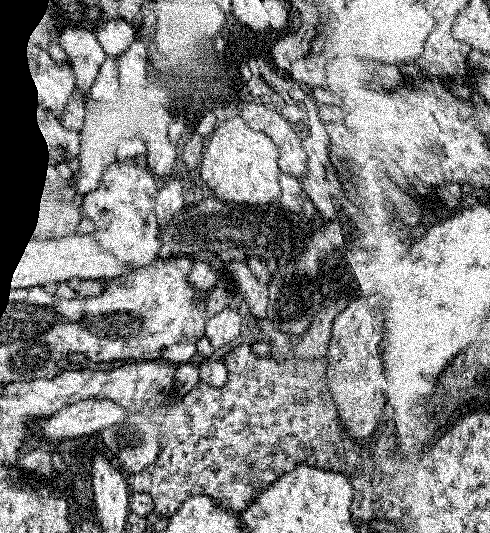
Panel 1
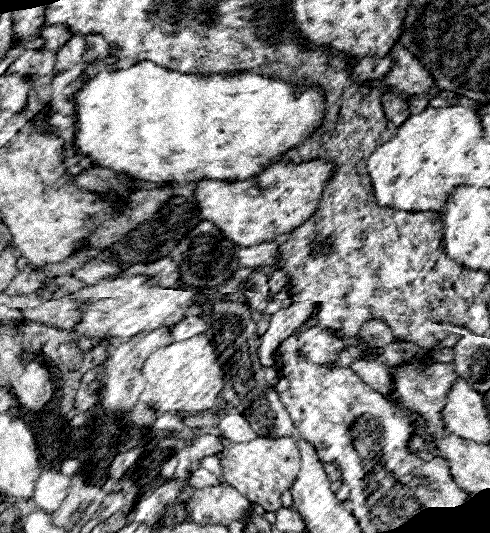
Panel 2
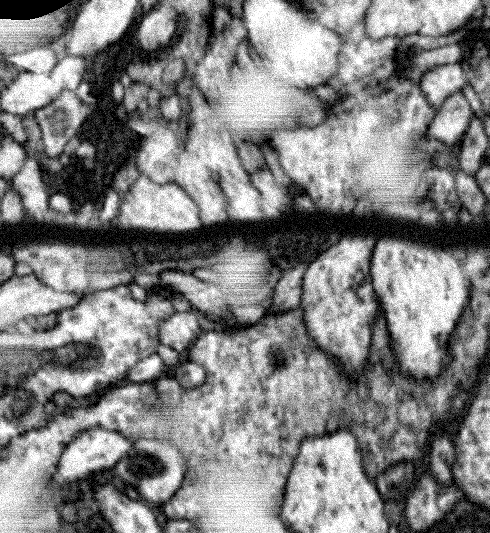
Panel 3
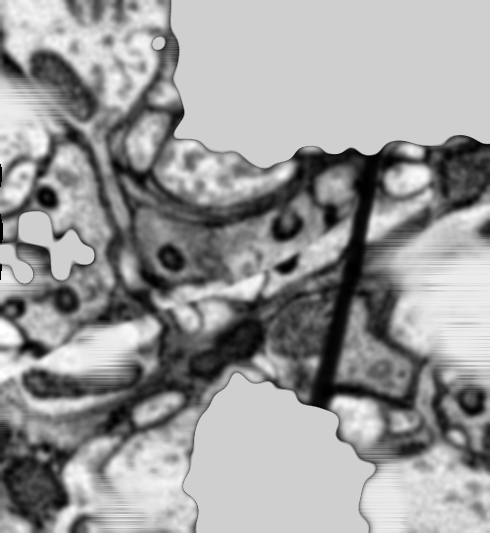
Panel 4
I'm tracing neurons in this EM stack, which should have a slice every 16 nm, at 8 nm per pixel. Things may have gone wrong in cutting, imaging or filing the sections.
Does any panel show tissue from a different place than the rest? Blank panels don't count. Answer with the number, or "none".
4

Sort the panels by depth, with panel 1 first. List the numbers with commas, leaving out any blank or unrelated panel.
1, 3, 2

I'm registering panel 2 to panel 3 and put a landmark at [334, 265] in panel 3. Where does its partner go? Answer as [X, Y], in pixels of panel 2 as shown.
[238, 219]

